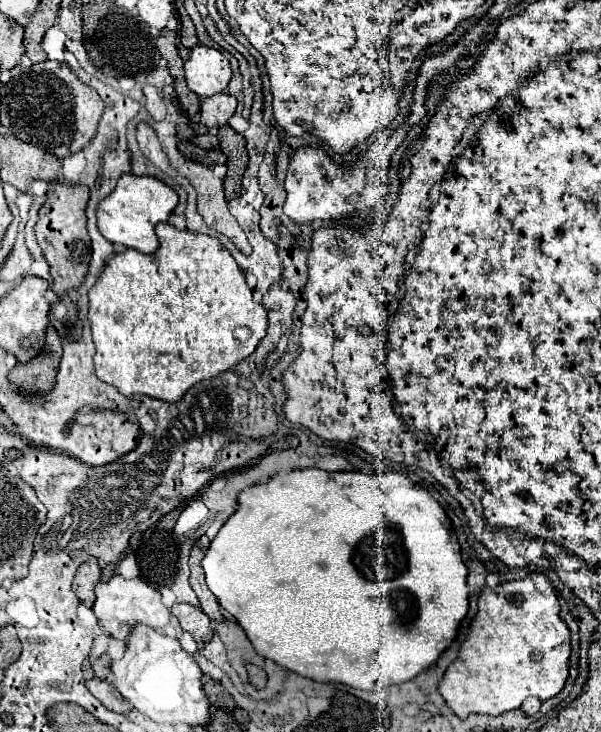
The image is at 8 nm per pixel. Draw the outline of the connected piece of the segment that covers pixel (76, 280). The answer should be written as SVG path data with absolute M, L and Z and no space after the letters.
M55 182L51 186L53 192L47 196L47 202L39 212L39 222L35 224L35 236L39 240L39 246L43 248L45 260L51 266L51 276L53 276L51 290L57 296L63 296L69 290L77 290L83 284L89 270L91 238L87 234L87 216L85 216L89 190L85 186L71 186L67 182L63 184Z

